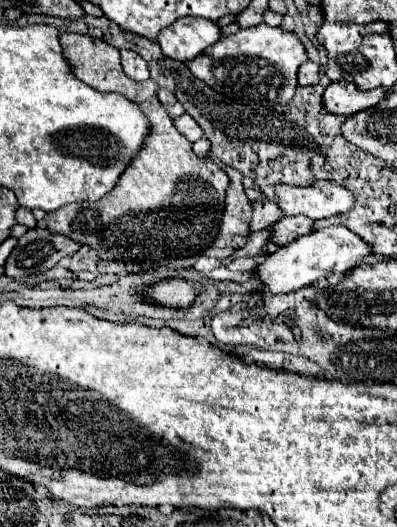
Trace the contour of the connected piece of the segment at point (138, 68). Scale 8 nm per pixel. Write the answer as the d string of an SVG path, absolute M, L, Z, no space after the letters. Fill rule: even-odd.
M123 49L123 51L121 51L121 65L123 65L125 73L127 73L129 77L133 77L135 81L149 79L149 69L147 69L147 63L143 61L143 57L141 57L139 53Z

